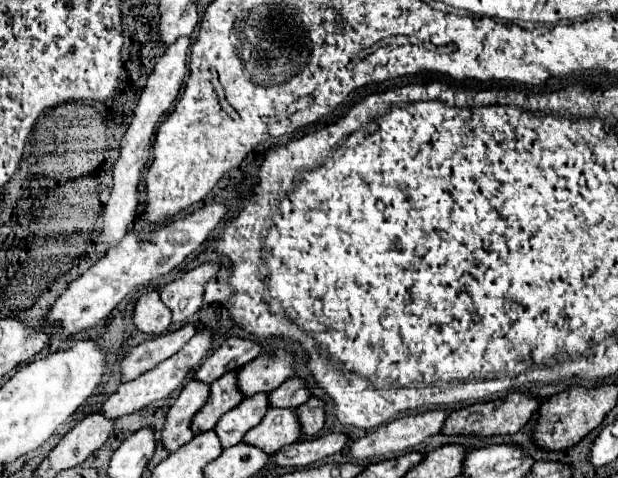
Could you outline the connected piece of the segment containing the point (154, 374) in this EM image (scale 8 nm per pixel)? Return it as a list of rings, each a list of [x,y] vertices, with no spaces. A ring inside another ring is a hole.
[[[208,329],[198,331],[198,333],[196,333],[178,353],[174,353],[170,359],[166,359],[166,361],[162,361],[160,365],[156,365],[154,369],[142,373],[142,375],[136,377],[134,381],[120,385],[120,387],[102,403],[100,413],[102,413],[104,417],[108,417],[108,419],[118,419],[118,417],[122,417],[122,415],[140,411],[142,407],[146,407],[146,405],[150,405],[150,403],[154,403],[154,401],[158,401],[158,399],[166,399],[168,395],[174,393],[174,389],[178,389],[178,387],[184,383],[184,379],[186,379],[190,373],[194,373],[194,371],[200,367],[200,363],[208,357],[210,345],[212,345],[212,333],[210,333]]]

